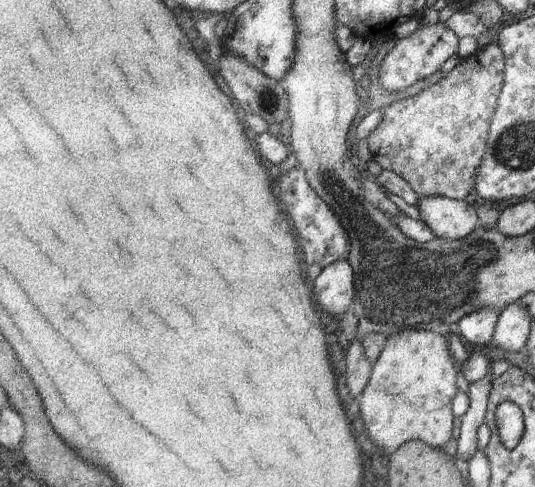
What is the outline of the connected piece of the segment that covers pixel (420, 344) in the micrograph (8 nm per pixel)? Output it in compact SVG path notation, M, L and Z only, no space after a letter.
M407 329L387 338L386 347L379 360L373 364L373 378L369 382L369 388L361 396L361 414L365 418L365 426L375 444L389 456L411 440L422 440L433 448L442 449L453 438L453 404L460 391L459 385L457 386L459 365L449 350L448 337L437 333L435 329Z

